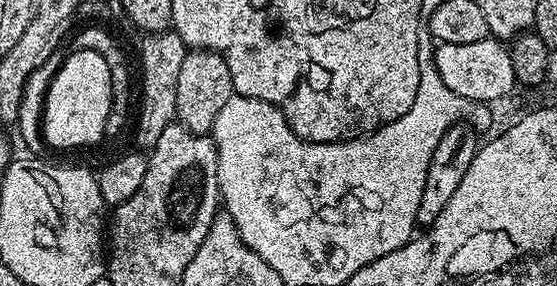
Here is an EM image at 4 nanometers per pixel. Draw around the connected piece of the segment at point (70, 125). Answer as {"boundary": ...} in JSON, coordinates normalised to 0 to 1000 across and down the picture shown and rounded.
{"boundary":[[[133,175],[93,262],[81,332],[77,479],[88,517],[104,510],[110,524],[131,524],[136,510],[160,510],[187,486],[189,437],[203,395],[203,297],[192,210],[169,175]]]}

